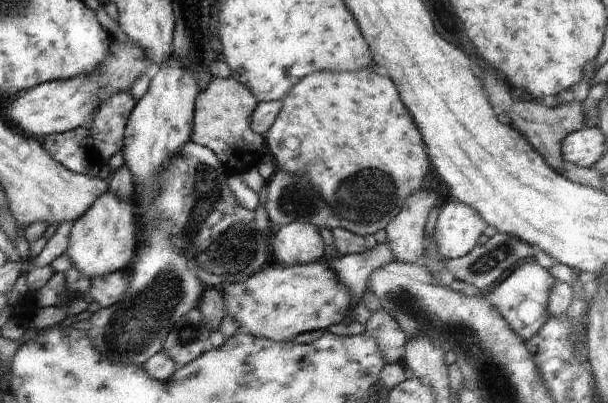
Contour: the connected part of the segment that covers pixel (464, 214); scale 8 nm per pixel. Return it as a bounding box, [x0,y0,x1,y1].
[433,200,487,260]

